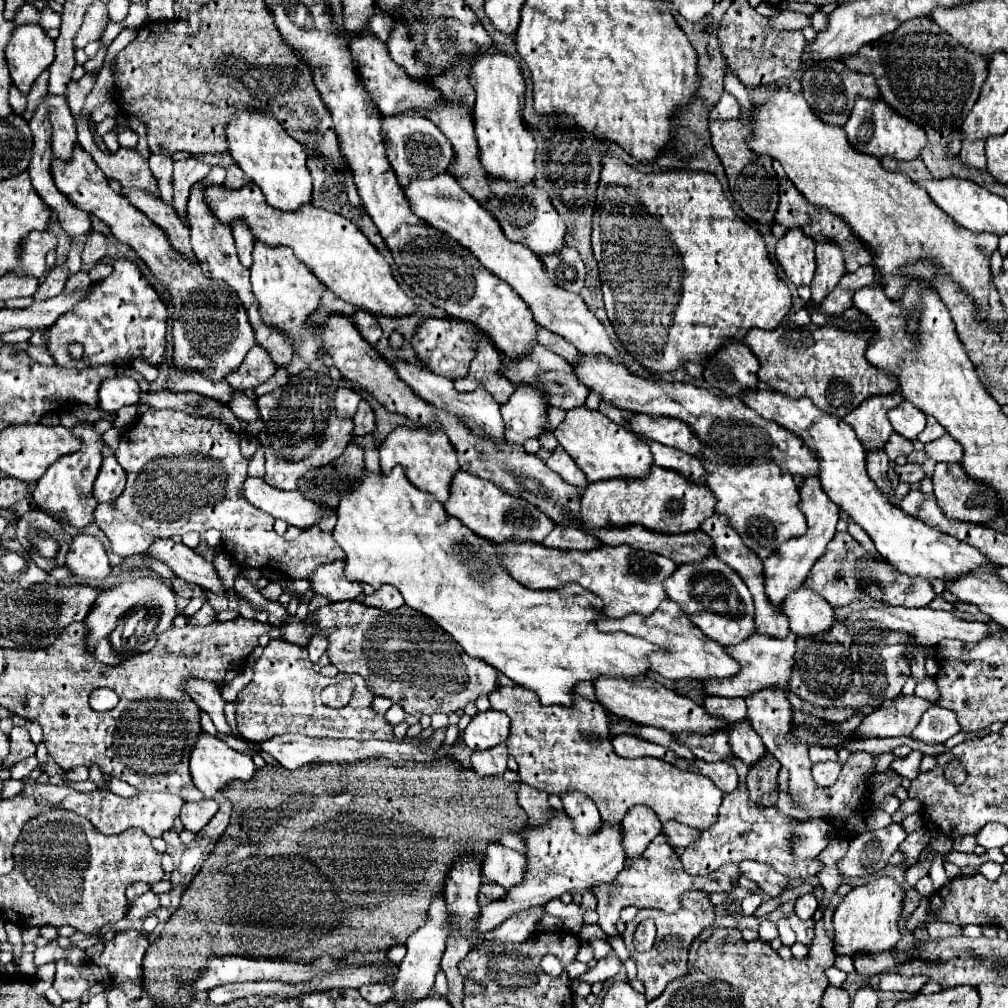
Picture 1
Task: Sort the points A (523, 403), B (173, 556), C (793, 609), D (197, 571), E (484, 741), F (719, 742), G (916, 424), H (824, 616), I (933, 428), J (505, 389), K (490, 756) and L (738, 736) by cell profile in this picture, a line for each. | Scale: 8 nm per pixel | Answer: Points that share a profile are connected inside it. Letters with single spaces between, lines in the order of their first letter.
A
B D
C H
E
F
G
I
J
K
L

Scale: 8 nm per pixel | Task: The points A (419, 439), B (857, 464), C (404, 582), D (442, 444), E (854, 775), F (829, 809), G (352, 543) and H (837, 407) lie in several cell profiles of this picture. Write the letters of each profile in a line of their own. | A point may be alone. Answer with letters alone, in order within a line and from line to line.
A D
B
C G
E F
H

